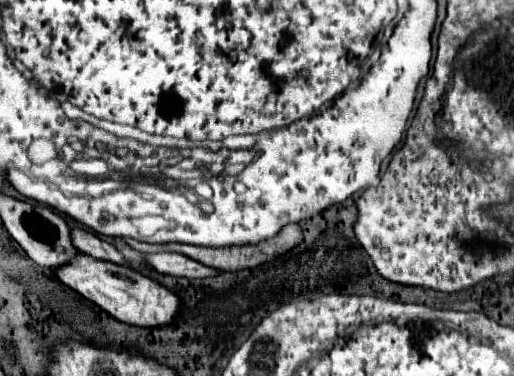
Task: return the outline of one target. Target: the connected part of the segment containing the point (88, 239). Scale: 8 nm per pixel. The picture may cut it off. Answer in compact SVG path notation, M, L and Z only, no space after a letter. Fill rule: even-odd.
M71 229L71 235L73 235L73 245L79 251L83 251L85 255L91 255L93 259L101 259L101 261L129 267L129 261L111 243L101 241L97 235L93 235L85 229Z

